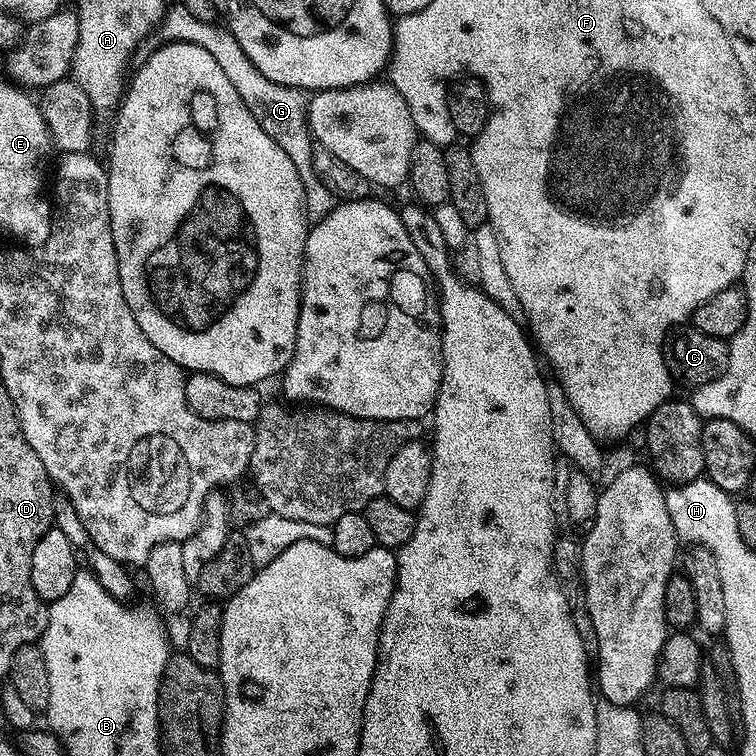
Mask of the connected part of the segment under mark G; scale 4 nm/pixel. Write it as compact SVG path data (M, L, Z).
M175 3L165 11L164 19L161 21L160 35L165 43L192 44L202 46L214 57L214 62L225 71L226 78L233 83L234 90L246 104L250 114L254 115L262 130L274 139L282 150L286 151L290 160L294 162L298 176L302 179L303 192L308 188L316 188L321 182L319 176L313 169L312 149L314 139L308 124L309 97L301 88L282 86L280 83L272 82L242 50L237 38L225 26L213 21L206 21L194 17L190 10L179 3Z

